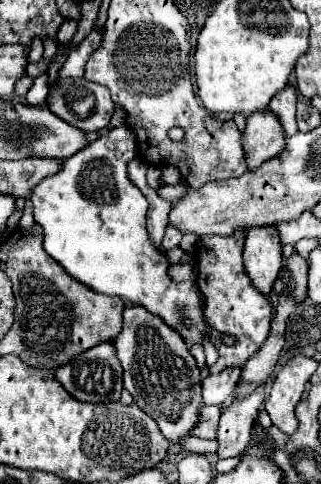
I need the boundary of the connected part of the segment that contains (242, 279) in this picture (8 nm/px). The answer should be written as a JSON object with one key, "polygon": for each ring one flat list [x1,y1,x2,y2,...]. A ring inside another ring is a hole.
{"polygon":[[235,232,227,238,223,236,205,236,199,242,197,250,197,288,203,294,203,306,205,306,205,320,211,328,209,336,215,344,219,358,213,366,209,366,209,372,219,372,227,366,243,366,263,344,269,336,271,326,271,306,267,296,259,292,253,286,253,280,245,274,243,266,243,242,245,232],[221,332,227,332,237,338,235,346,225,346,219,338]]}

